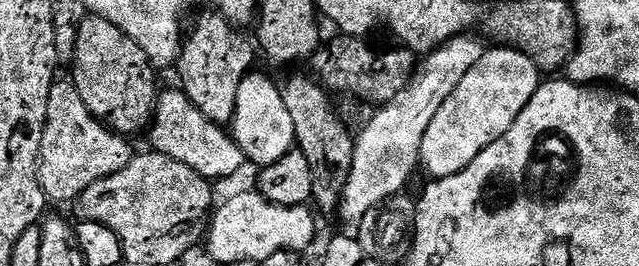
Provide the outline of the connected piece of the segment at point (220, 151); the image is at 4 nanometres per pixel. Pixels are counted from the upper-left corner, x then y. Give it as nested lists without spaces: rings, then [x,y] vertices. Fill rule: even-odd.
[[[174,88],[174,90],[162,89],[158,93],[157,104],[153,111],[153,121],[147,130],[148,134],[150,140],[153,141],[152,149],[156,153],[171,156],[171,160],[179,160],[179,164],[187,164],[187,168],[199,172],[199,176],[210,180],[229,178],[232,174],[239,173],[241,165],[246,165],[247,162],[245,153],[239,148],[239,144],[233,138],[232,133],[224,125],[203,116],[203,112],[199,112],[199,108],[195,108],[195,104],[180,88]]]

